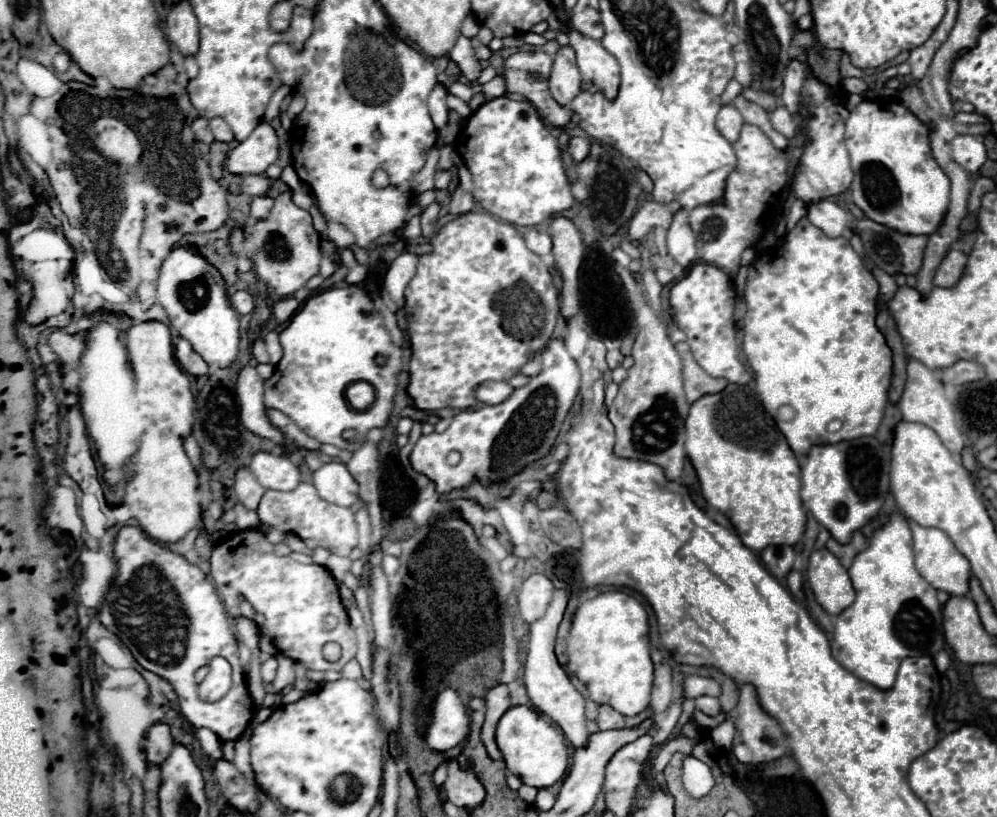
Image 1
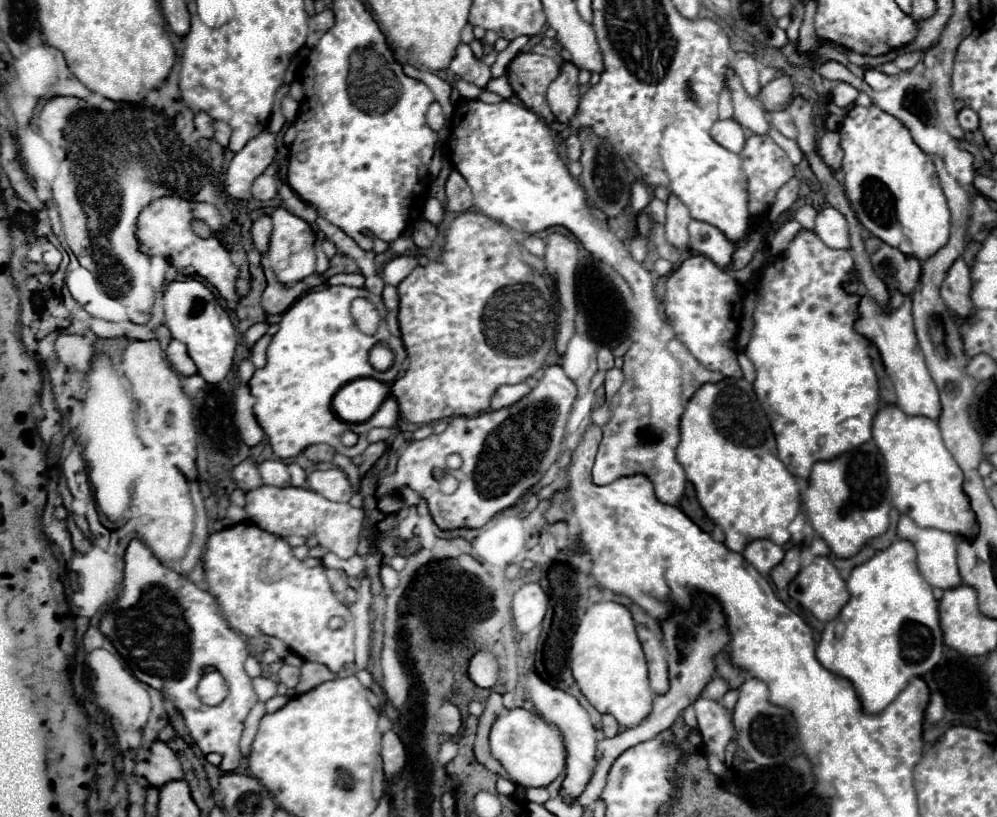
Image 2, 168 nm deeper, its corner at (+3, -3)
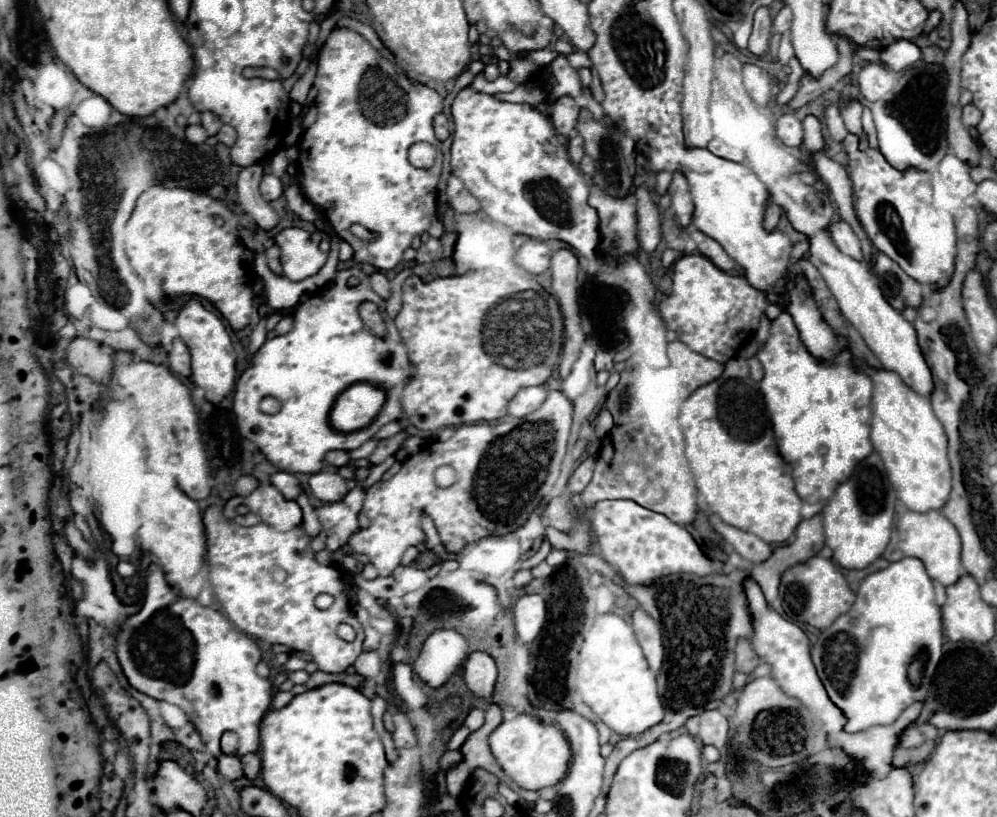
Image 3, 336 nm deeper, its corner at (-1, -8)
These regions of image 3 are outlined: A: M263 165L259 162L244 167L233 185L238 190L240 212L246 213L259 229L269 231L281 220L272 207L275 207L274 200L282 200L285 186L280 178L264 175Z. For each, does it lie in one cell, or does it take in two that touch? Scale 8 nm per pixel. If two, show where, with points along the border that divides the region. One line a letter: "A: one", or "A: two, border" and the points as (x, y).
A: two, border (264, 175), (259, 181), (258, 188), (260, 194), (273, 204)

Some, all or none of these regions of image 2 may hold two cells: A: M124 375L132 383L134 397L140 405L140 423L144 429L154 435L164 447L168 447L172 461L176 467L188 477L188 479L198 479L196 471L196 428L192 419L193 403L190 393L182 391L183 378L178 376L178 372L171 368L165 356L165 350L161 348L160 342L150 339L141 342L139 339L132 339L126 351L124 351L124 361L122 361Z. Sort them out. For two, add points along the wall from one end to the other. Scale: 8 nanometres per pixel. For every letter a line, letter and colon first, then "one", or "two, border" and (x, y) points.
A: one

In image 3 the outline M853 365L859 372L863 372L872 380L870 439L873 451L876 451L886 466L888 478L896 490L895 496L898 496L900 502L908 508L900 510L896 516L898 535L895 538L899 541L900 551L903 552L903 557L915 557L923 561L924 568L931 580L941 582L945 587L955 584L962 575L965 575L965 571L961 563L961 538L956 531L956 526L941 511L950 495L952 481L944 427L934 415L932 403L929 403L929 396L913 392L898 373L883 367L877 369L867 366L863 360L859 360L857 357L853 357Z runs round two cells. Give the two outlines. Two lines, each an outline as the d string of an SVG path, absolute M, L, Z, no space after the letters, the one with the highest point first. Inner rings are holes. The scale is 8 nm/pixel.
M853 357L854 368L872 380L870 401L873 451L881 457L888 478L900 502L913 512L941 510L951 491L951 467L947 456L947 436L940 420L936 419L929 396L913 392L902 377L881 367L867 366Z
M900 510L896 516L896 530L898 535L895 538L899 541L903 557L915 557L923 561L931 580L941 582L947 587L965 575L961 563L961 538L956 526L942 514L941 510L929 510L929 512Z

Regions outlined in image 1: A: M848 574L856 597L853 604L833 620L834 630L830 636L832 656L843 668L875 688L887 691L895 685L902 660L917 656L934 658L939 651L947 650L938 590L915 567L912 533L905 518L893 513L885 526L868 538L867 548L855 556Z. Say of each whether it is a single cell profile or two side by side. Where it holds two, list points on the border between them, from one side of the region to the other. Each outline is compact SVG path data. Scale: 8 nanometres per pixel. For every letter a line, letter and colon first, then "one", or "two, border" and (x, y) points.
A: one

